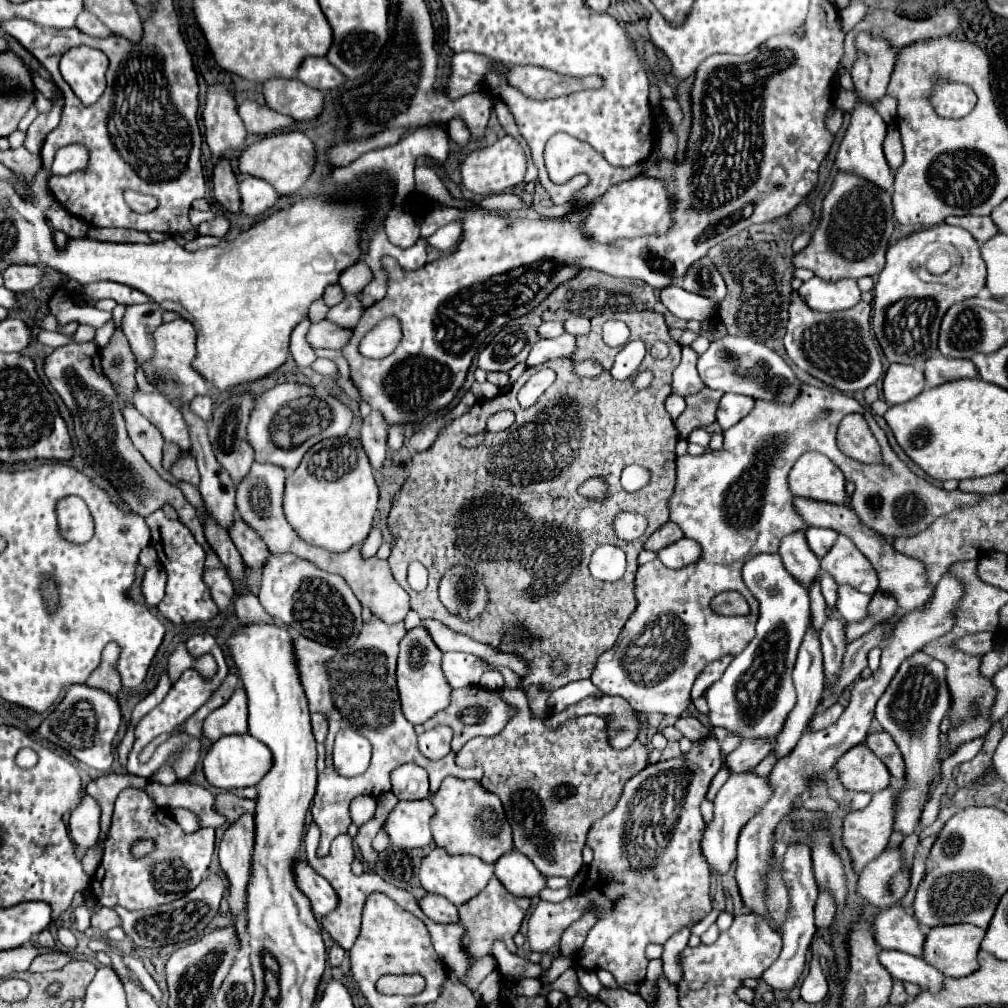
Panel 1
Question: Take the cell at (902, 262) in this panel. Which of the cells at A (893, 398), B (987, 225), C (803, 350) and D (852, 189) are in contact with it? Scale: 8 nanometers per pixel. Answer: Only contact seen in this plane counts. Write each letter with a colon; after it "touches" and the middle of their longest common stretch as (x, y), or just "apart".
A: touches (907, 364)
B: touches (965, 230)
C: touches (874, 333)
D: touches (884, 257)

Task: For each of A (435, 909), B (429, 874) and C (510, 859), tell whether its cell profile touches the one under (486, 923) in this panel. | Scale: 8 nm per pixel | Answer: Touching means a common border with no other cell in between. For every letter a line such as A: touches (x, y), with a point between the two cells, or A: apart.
A: touches (458, 913)
B: touches (479, 893)
C: touches (508, 890)

